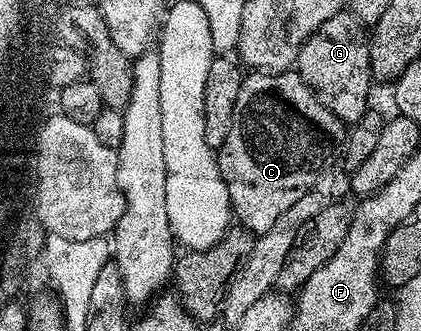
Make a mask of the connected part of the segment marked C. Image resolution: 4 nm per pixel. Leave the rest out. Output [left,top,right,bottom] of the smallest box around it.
[216,70,346,235]

